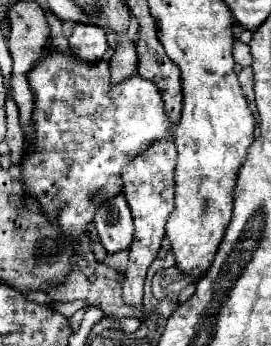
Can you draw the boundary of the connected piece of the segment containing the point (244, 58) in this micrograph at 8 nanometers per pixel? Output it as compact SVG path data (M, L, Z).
M240 40L234 42L234 60L240 66L250 66L252 64L252 56L250 56L250 48L246 44L242 44Z

